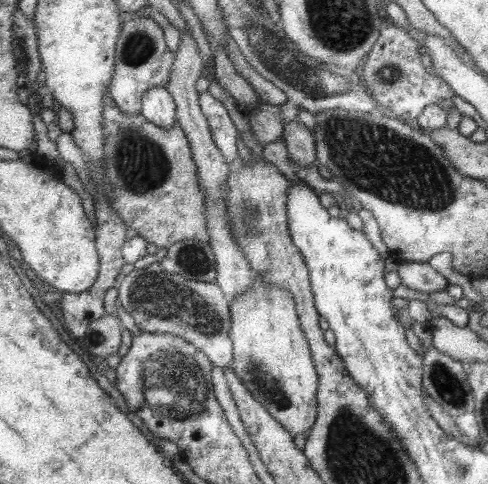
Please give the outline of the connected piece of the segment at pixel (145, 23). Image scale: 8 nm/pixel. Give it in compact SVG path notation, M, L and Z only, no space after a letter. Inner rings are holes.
M137 16L125 21L124 28L116 40L116 68L112 75L108 95L128 117L136 117L142 110L142 96L149 88L168 82L173 64L170 52L164 46L162 30L150 17Z

